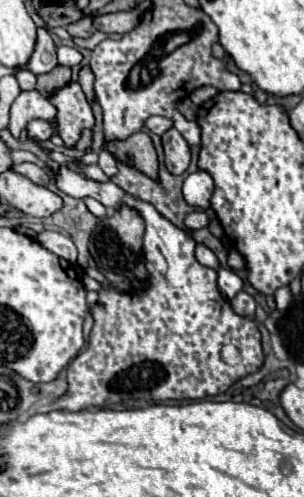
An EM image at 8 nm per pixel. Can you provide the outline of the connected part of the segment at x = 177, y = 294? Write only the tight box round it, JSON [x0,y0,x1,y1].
[43,168,265,412]

